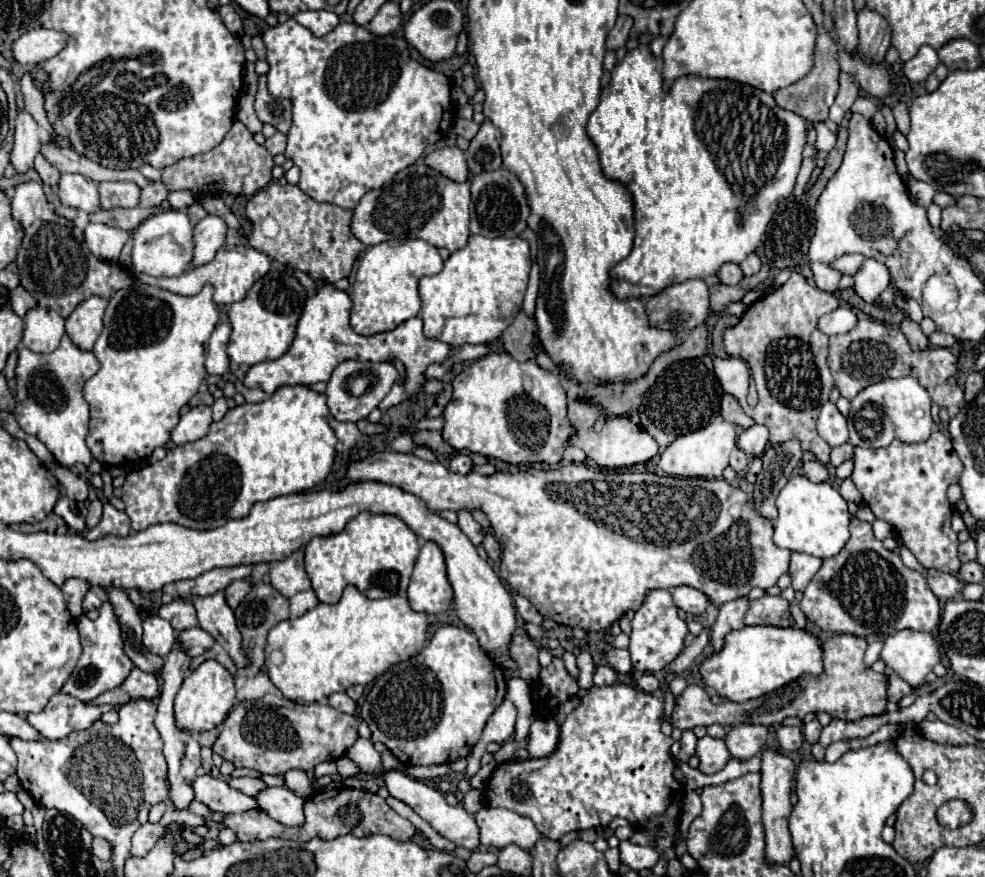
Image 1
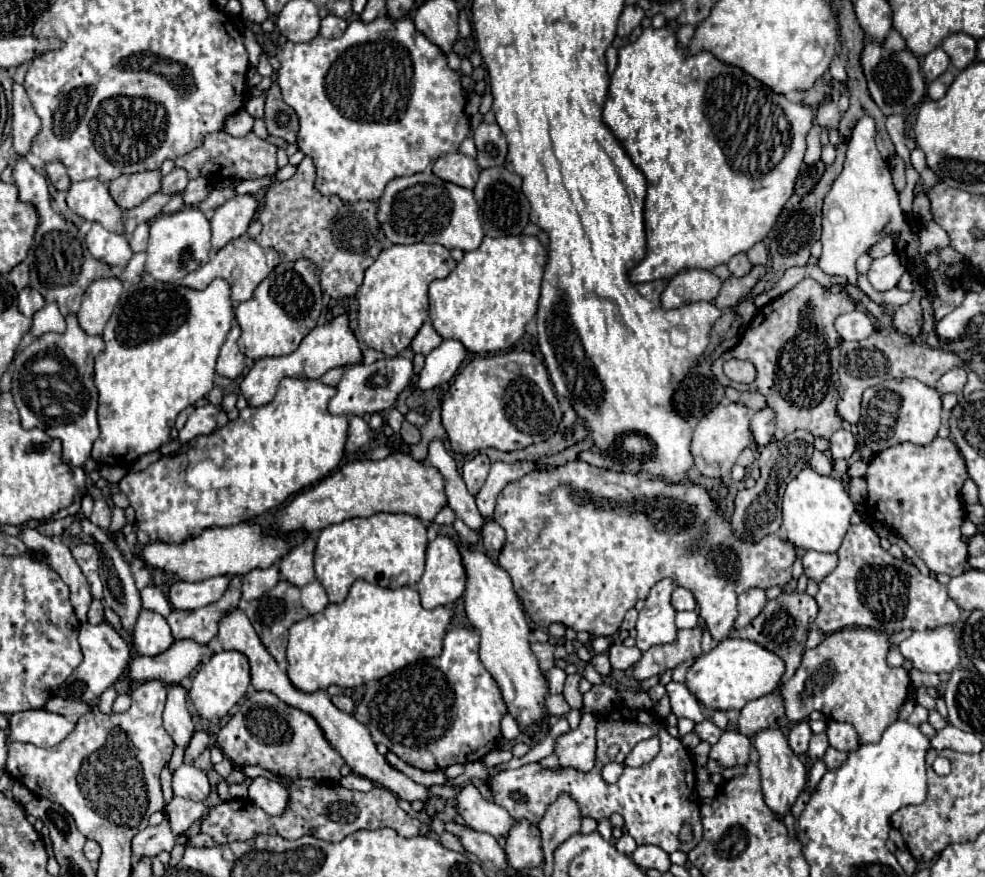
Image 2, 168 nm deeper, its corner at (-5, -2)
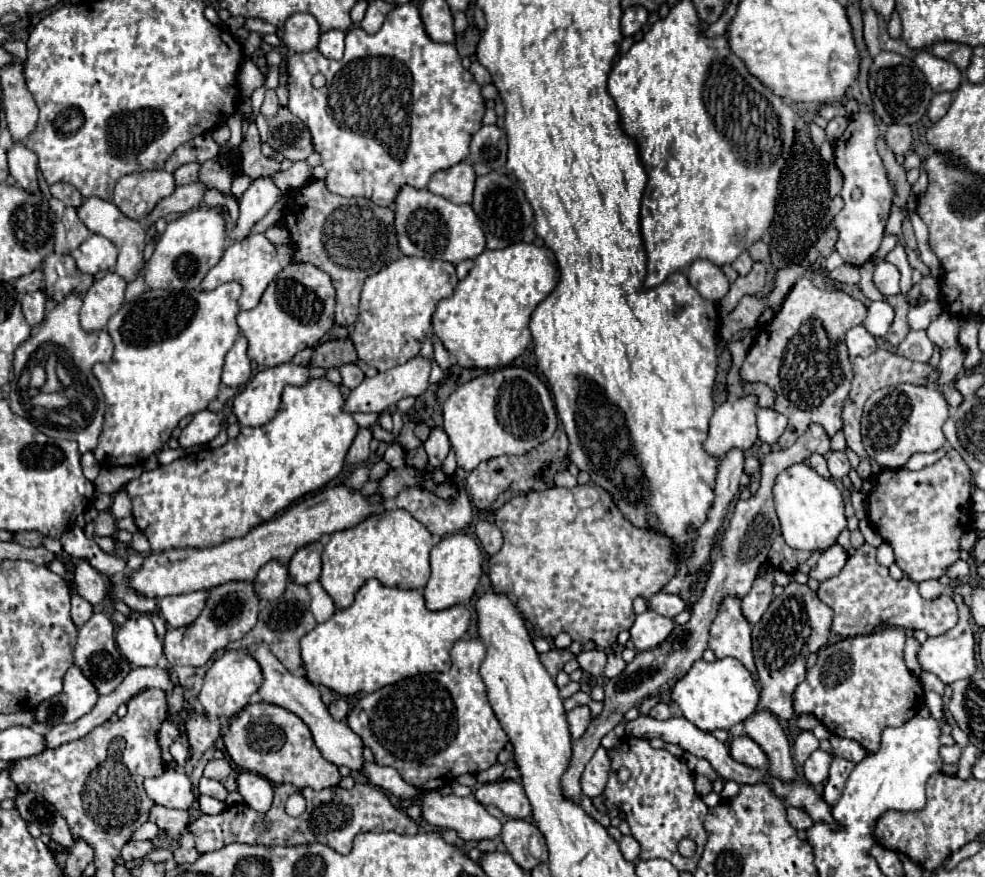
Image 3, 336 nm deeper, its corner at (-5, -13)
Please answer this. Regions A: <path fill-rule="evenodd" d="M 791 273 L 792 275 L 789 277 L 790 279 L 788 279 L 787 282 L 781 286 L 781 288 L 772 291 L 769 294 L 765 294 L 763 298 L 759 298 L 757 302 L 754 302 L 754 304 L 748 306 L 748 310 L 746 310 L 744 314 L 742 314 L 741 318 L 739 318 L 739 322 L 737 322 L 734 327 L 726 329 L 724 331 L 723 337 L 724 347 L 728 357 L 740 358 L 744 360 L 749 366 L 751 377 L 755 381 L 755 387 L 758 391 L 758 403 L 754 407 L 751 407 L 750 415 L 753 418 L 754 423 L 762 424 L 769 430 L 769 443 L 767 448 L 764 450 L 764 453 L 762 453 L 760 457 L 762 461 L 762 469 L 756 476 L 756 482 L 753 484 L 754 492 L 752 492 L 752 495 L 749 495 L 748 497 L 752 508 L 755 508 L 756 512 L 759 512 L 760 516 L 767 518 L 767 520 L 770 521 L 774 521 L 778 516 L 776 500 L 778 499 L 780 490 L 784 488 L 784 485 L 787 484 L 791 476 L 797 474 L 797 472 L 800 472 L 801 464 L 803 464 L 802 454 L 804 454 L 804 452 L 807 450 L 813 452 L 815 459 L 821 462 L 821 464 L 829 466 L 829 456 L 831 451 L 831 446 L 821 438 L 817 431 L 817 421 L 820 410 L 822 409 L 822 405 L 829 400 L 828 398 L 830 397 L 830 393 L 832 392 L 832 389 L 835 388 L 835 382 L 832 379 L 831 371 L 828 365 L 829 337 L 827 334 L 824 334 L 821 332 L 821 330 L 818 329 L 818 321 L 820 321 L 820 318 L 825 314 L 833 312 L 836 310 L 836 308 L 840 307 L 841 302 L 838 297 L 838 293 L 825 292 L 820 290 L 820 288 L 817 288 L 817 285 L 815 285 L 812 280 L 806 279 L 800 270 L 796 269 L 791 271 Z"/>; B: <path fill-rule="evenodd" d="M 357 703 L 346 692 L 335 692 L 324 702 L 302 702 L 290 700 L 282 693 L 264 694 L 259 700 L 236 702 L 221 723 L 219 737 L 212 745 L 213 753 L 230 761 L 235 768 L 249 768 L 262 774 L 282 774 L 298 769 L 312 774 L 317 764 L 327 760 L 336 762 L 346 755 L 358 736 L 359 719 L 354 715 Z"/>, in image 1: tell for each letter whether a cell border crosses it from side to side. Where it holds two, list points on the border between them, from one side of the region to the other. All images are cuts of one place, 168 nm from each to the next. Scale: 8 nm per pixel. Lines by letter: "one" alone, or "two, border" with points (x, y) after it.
A: two, border (769, 443), (777, 444), (794, 438), (800, 442), (801, 448), (804, 451)
B: two, border (324, 701), (337, 710), (353, 715)

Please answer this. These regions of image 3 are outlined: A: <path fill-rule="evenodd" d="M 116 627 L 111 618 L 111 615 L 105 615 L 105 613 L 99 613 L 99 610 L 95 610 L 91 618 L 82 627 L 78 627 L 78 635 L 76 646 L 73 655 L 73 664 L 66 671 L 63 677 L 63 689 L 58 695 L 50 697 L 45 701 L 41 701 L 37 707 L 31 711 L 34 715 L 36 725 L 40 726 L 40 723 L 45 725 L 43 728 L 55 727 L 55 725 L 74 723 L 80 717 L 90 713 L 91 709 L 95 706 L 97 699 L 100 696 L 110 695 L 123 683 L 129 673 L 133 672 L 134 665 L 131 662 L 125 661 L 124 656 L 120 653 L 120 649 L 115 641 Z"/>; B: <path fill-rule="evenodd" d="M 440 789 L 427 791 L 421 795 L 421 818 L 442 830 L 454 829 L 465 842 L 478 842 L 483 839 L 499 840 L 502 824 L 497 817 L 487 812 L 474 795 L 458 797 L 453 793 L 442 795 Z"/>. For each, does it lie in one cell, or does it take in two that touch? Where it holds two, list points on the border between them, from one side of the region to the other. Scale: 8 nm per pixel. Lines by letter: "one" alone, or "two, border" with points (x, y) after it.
A: two, border (72, 665), (74, 664), (80, 670), (99, 696)
B: one

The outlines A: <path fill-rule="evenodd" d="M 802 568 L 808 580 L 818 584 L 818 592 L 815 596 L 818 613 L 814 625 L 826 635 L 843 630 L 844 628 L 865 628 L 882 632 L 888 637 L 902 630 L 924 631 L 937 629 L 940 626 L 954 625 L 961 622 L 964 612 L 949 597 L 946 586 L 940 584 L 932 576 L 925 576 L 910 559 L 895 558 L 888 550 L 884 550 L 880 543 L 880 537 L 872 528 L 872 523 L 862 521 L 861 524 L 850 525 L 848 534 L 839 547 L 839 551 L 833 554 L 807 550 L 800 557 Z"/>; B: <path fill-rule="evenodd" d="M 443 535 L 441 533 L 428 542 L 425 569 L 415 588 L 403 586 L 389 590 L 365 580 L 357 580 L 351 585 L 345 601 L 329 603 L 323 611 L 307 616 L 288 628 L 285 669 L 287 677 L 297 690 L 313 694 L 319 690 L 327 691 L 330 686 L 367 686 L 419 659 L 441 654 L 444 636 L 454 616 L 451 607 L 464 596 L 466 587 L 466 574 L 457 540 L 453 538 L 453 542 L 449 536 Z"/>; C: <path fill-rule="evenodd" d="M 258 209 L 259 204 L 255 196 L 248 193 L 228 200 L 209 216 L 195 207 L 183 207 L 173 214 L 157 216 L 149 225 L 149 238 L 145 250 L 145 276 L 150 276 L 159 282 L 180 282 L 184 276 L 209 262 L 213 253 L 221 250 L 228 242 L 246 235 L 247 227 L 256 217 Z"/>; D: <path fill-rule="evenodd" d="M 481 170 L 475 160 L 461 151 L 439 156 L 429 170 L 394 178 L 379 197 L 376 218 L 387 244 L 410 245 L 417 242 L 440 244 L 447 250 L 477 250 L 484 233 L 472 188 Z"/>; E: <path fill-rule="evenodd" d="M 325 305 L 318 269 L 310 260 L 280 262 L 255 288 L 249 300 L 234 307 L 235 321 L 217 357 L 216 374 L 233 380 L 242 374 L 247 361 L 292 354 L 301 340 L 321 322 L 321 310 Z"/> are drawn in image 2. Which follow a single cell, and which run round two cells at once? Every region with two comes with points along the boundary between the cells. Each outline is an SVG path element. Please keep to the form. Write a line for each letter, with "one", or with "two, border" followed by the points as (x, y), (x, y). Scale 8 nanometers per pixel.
A: two, border (837, 553), (836, 565), (818, 584)
B: two, border (415, 588), (419, 602), (425, 608), (430, 609), (439, 605), (450, 608)
C: two, border (208, 216), (210, 228), (209, 241), (213, 252)
D: two, border (430, 168), (440, 179), (452, 181), (471, 189)
E: two, border (235, 320), (240, 330), (236, 344), (247, 360)

